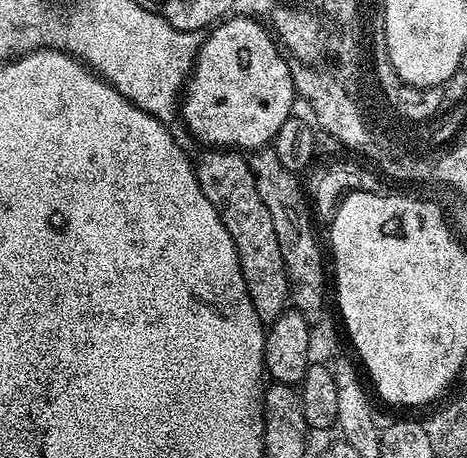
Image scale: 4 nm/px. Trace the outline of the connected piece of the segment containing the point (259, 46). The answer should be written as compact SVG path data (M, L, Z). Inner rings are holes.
M229 17L224 21L218 22L216 26L204 36L201 49L197 53L197 61L193 64L193 73L189 76L183 88L183 98L179 103L179 119L185 122L186 129L189 130L199 142L205 143L201 145L208 145L213 149L240 149L245 153L252 153L256 151L257 148L268 148L270 144L276 140L282 125L294 114L293 103L295 104L295 94L286 56L283 54L282 48L275 42L274 36L270 34L268 30L265 32L257 23L260 22L253 17Z

